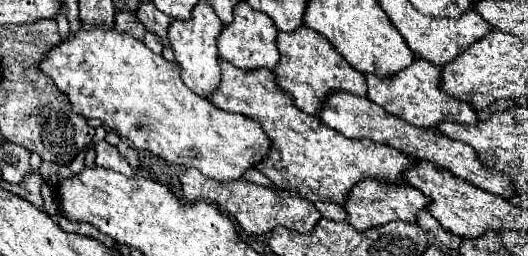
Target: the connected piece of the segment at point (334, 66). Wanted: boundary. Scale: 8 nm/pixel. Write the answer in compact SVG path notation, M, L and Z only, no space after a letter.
M301 26L289 34L279 32L277 48L281 52L281 62L275 68L275 78L279 80L279 86L285 92L291 92L291 96L295 98L295 106L305 114L317 116L325 104L325 98L337 90L355 96L367 96L365 76L359 74L355 68L351 68L347 60L343 60L339 52L331 48L331 42L319 36L319 32L313 32L307 26Z

